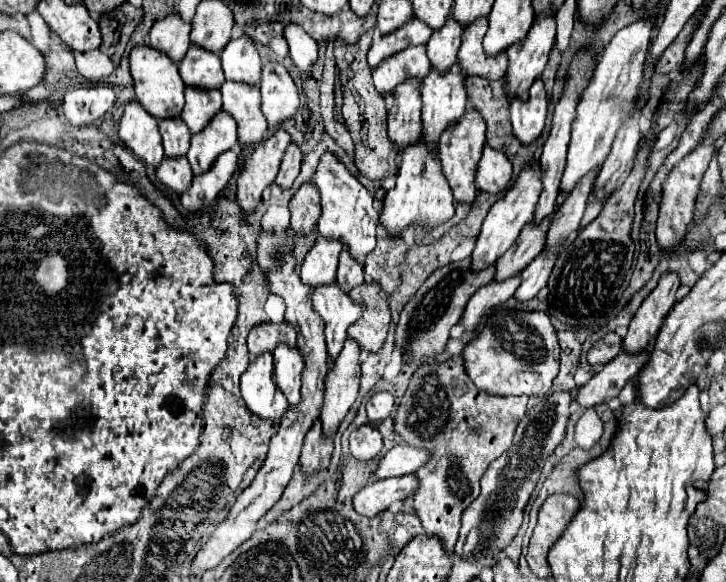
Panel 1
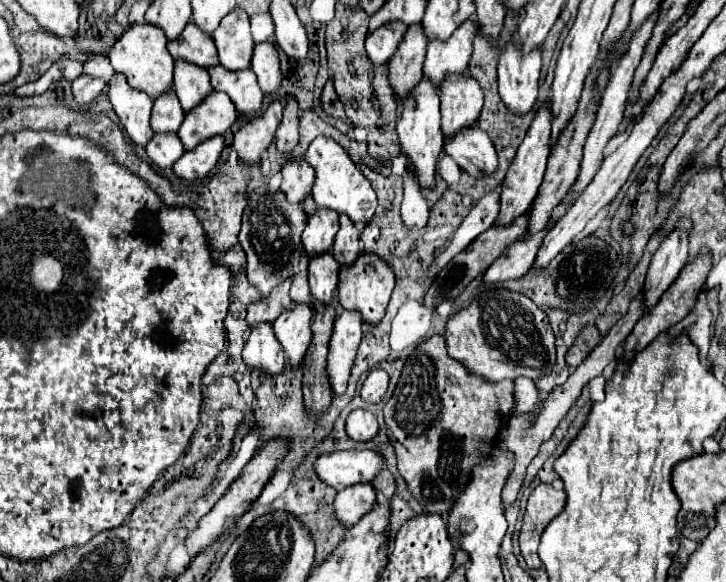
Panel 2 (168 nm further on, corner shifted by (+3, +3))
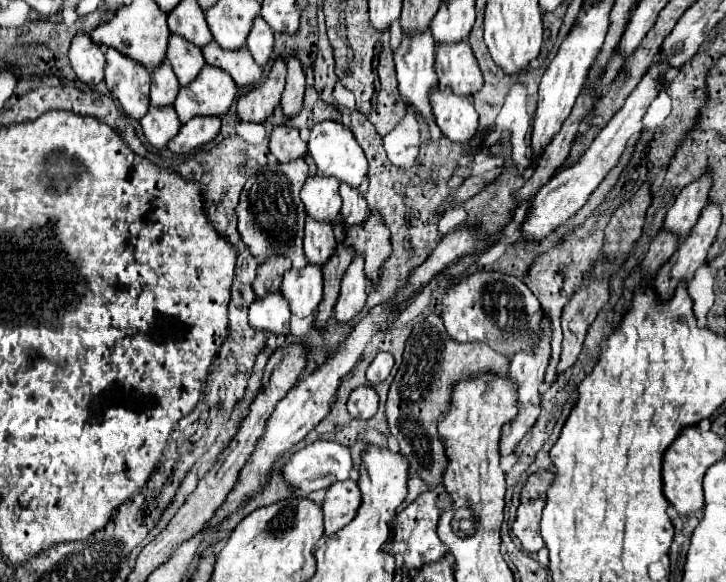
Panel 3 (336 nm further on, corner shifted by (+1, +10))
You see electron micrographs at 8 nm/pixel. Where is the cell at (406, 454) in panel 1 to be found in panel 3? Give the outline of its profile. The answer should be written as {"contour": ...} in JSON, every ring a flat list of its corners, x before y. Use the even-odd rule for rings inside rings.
{"contour":[[319,440,319,442,305,446,303,450,295,452,281,468,281,476,289,488,309,494,319,488,329,488,331,484,335,484,339,480,347,480,351,468,353,468,353,462,351,462,351,452,347,446,337,446,337,442]]}

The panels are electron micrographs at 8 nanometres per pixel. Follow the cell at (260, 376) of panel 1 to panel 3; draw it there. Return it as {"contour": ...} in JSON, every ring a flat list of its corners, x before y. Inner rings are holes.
{"contour":[[281,292,255,298,249,304,249,322,255,326,255,330,267,330,285,336,289,332,289,318,289,304]]}

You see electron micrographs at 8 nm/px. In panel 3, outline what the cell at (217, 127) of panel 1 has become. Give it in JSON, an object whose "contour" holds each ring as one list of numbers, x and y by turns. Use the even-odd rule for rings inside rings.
{"contour":[[205,64,201,74,189,82,187,86,179,88,175,98,175,110,181,122,193,118,193,114,227,114,233,98,237,94,237,86,233,78,217,68]]}

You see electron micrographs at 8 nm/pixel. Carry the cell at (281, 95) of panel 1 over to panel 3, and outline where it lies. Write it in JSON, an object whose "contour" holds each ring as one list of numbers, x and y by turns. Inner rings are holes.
{"contour":[[257,16,253,20,253,26,249,30,249,38,247,38,245,46,249,48,249,52,253,54,253,58,259,66,269,62,271,52,273,52,273,30,261,16]]}

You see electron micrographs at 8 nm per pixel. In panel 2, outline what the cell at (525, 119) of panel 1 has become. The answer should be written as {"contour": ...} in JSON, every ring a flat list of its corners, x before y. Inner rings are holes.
{"contour":[[513,39,499,55,499,95,513,115,527,115,537,103,541,53,533,49,527,57,519,53,519,41]]}

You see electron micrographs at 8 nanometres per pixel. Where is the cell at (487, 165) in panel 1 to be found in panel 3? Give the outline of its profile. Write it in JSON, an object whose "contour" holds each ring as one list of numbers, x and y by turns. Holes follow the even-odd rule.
{"contour":[[437,84,429,92,429,102,437,126,451,142,467,142,475,136,479,116,467,98,453,94,451,88,441,90]]}

